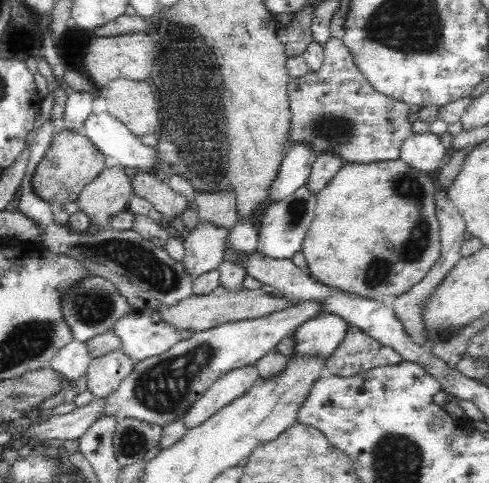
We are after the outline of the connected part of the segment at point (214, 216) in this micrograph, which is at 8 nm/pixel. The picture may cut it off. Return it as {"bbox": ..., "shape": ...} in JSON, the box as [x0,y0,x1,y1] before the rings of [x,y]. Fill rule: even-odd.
{"bbox":[195,188,239,230],"shape":[[[235,188],[195,190],[195,202],[199,206],[201,220],[221,224],[229,230],[239,220],[239,206],[237,206],[237,190]]]}

